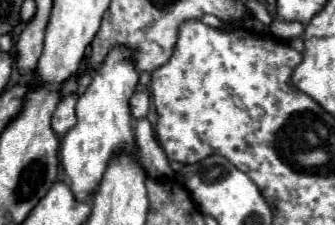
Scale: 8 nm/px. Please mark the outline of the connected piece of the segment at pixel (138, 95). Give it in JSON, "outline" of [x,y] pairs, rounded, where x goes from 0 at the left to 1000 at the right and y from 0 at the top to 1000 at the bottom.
{"outline":[[[400,409],[388,436],[388,507],[394,524],[418,533],[442,507],[442,471],[448,471],[448,436],[430,409]]]}

